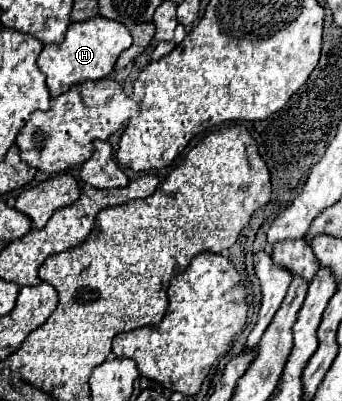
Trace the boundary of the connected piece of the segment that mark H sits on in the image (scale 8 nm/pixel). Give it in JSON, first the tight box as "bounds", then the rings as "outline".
{"bounds":[37,17,133,97],"outline":[[[95,17],[95,19],[81,21],[81,23],[71,23],[61,45],[43,47],[43,51],[37,59],[37,65],[47,77],[47,87],[49,87],[51,97],[57,97],[57,95],[69,91],[77,83],[99,81],[99,79],[107,77],[113,71],[115,61],[121,55],[121,51],[125,51],[131,43],[133,43],[133,39],[125,25],[105,19],[105,17]]]}

